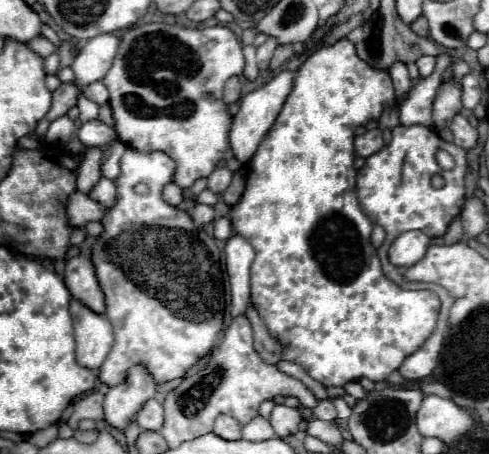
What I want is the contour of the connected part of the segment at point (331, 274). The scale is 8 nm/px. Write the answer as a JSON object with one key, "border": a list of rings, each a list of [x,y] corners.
{"border":[[[339,38],[335,44],[323,44],[321,48],[317,48],[295,72],[295,82],[293,82],[293,90],[287,96],[281,114],[275,120],[275,126],[271,128],[271,132],[267,134],[267,138],[261,142],[259,150],[255,152],[253,160],[249,162],[249,174],[247,174],[247,186],[239,198],[237,204],[231,206],[231,224],[233,230],[243,236],[247,242],[251,242],[251,246],[255,248],[257,256],[255,262],[251,266],[251,298],[253,298],[253,306],[259,310],[259,316],[263,318],[263,322],[267,322],[267,328],[271,330],[271,334],[279,334],[279,340],[283,342],[283,360],[291,360],[297,362],[299,366],[305,368],[305,372],[315,378],[317,382],[321,382],[323,386],[345,386],[351,380],[359,380],[359,378],[371,378],[373,382],[385,380],[389,378],[391,372],[399,370],[399,366],[403,364],[403,360],[413,354],[427,338],[429,334],[435,330],[435,322],[437,322],[437,314],[439,314],[439,298],[435,292],[429,290],[403,290],[397,284],[393,284],[391,280],[387,280],[381,272],[381,262],[379,256],[375,252],[375,248],[371,246],[371,222],[369,218],[361,212],[359,202],[357,202],[357,192],[355,192],[355,178],[357,178],[357,170],[353,168],[355,162],[355,128],[357,126],[365,126],[371,120],[379,120],[383,110],[387,106],[397,106],[397,94],[395,94],[395,86],[391,80],[391,74],[387,70],[381,68],[373,68],[367,66],[367,62],[363,62],[357,52],[355,52],[355,44],[349,38]]]}

